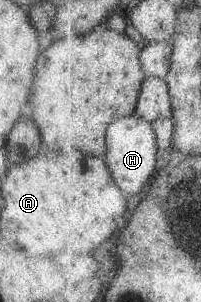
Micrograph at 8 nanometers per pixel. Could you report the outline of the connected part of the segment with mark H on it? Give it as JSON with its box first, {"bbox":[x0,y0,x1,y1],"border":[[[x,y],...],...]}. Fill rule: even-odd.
{"bbox":[104,113,158,196],"border":[[[136,113],[116,118],[107,129],[107,148],[104,160],[122,191],[127,196],[142,193],[144,187],[150,183],[152,175],[156,173],[158,141],[152,123]]]}

